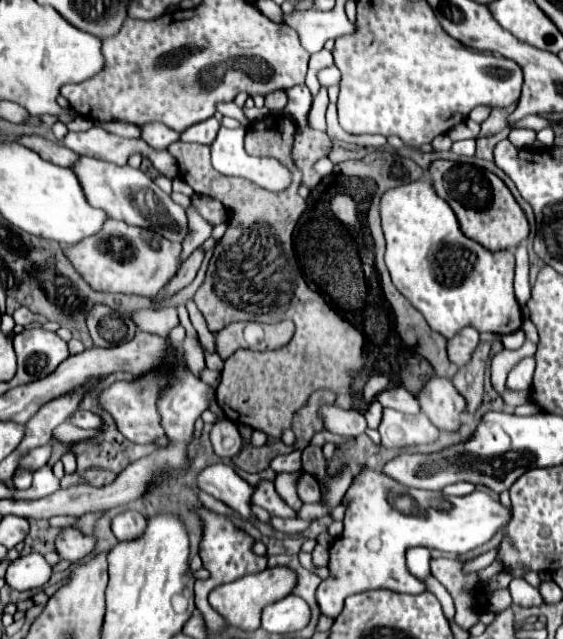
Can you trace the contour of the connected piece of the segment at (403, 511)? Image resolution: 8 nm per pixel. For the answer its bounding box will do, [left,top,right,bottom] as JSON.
[317,469,513,617]

